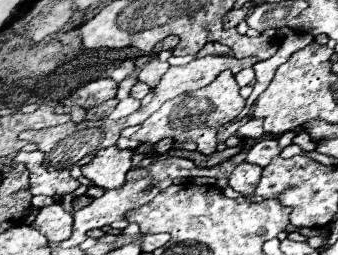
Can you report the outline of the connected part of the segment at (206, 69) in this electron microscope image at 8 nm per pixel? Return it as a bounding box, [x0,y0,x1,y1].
[142,57,256,117]

